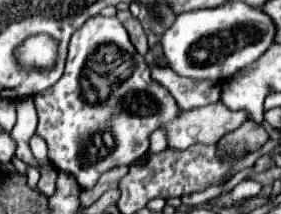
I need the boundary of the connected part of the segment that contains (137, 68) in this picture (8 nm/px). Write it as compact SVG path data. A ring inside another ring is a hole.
M116 16L90 18L88 22L84 22L84 26L80 26L80 30L72 34L64 76L60 78L60 82L56 82L54 88L44 90L44 94L36 94L34 106L38 110L36 132L48 144L48 160L56 166L56 170L72 174L80 188L86 190L94 188L104 172L116 166L130 166L136 158L144 156L150 146L148 136L158 128L166 130L168 148L186 150L194 144L214 144L224 134L236 130L248 120L246 110L232 112L220 102L194 110L180 110L172 94L164 90L164 86L160 86L156 80L152 80L144 56L136 52L128 38L128 32Z

